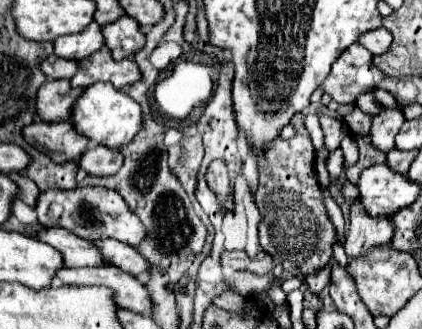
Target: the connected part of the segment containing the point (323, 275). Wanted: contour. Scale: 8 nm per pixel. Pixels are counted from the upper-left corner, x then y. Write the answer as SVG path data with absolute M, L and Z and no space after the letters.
M331 260L325 268L321 268L317 274L313 274L313 276L307 276L307 278L305 278L305 280L307 280L307 284L309 284L309 290L311 290L313 294L319 294L325 286L329 286L331 266L333 266L333 260Z

